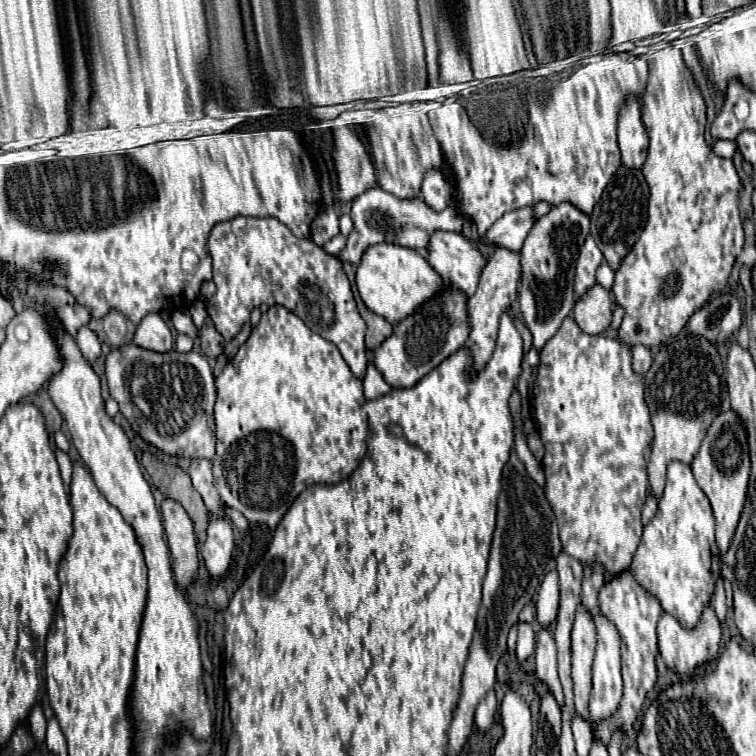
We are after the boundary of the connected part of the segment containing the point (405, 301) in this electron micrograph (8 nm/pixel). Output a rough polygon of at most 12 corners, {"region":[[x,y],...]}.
{"region":[[371,245],[355,271],[369,311],[401,321],[443,289],[415,249]]}

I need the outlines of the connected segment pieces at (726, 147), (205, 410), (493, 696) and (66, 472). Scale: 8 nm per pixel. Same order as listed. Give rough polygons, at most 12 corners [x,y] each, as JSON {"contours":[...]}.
{"contours":[[[715,141],[711,149],[719,157],[733,157],[735,141]],[[197,353],[107,355],[143,441],[213,459],[215,385]],[[491,689],[475,711],[475,725],[487,731],[497,715],[499,701]],[[57,447],[55,451],[59,469],[61,469],[63,483],[69,489],[71,485],[71,471],[73,463],[69,455],[63,455]]]}

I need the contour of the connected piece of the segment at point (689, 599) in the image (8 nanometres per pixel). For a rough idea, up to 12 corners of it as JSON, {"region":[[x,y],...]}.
{"region":[[673,461],[629,571],[683,629],[715,587],[715,519]]}

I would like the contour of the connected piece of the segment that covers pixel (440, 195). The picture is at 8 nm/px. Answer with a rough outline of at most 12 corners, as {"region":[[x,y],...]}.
{"region":[[439,169],[425,173],[425,203],[443,211],[453,201],[453,187]]}

